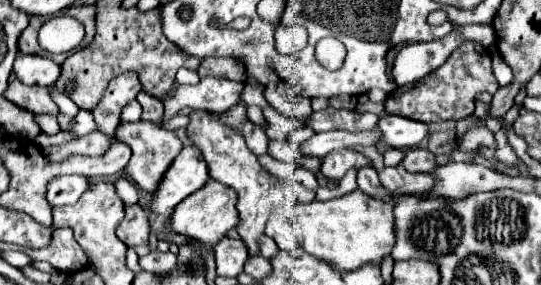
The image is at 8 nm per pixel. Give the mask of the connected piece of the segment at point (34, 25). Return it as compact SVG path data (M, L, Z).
M30 16L30 24L24 28L24 32L20 34L18 38L18 50L20 54L40 54L44 52L40 46L38 46L38 30L40 26L46 22L46 16Z

